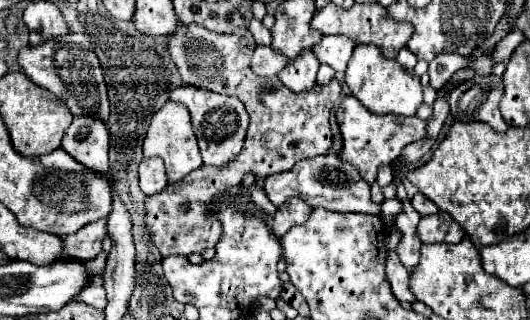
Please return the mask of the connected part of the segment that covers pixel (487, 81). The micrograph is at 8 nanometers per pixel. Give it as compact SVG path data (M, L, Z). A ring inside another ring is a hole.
M475 76L457 86L449 96L451 116L455 120L487 122L493 130L505 132L509 126L499 112L503 82L499 76Z

